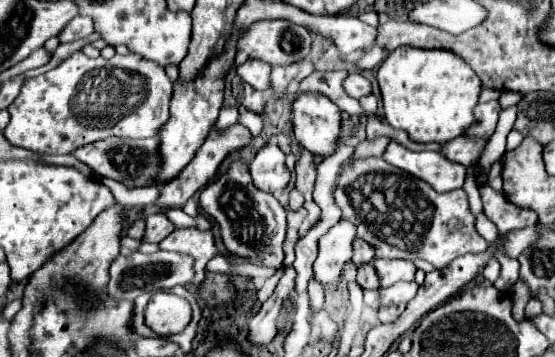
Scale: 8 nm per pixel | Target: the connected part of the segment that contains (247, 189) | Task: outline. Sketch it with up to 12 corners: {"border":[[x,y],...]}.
{"border":[[243,160],[199,194],[233,256],[283,270],[287,212]]}

